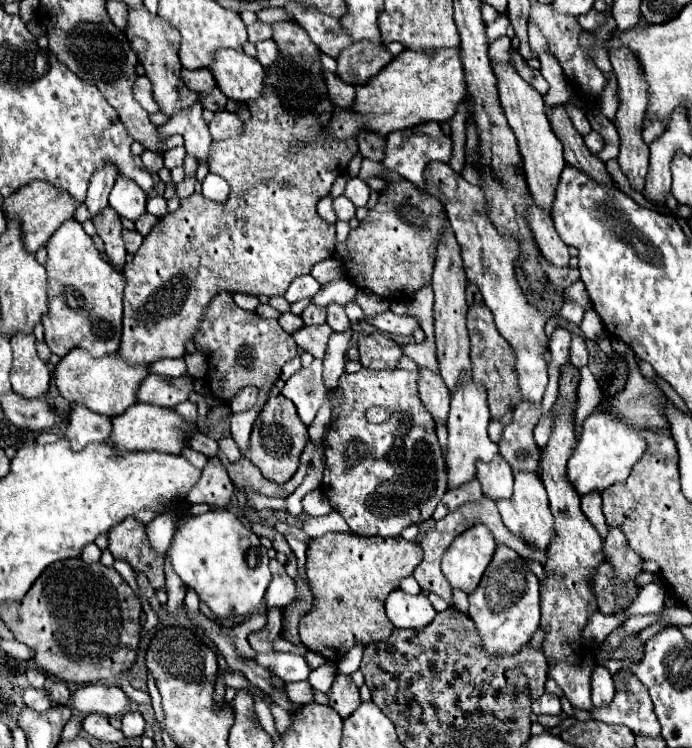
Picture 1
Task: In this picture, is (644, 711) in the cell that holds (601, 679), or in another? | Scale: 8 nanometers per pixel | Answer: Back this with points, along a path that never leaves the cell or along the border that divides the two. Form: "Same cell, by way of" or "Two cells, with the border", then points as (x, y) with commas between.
Two cells, with the border (593, 706), (602, 707), (606, 704), (610, 704), (610, 702), (612, 702), (613, 700), (613, 697), (615, 696), (615, 693)

